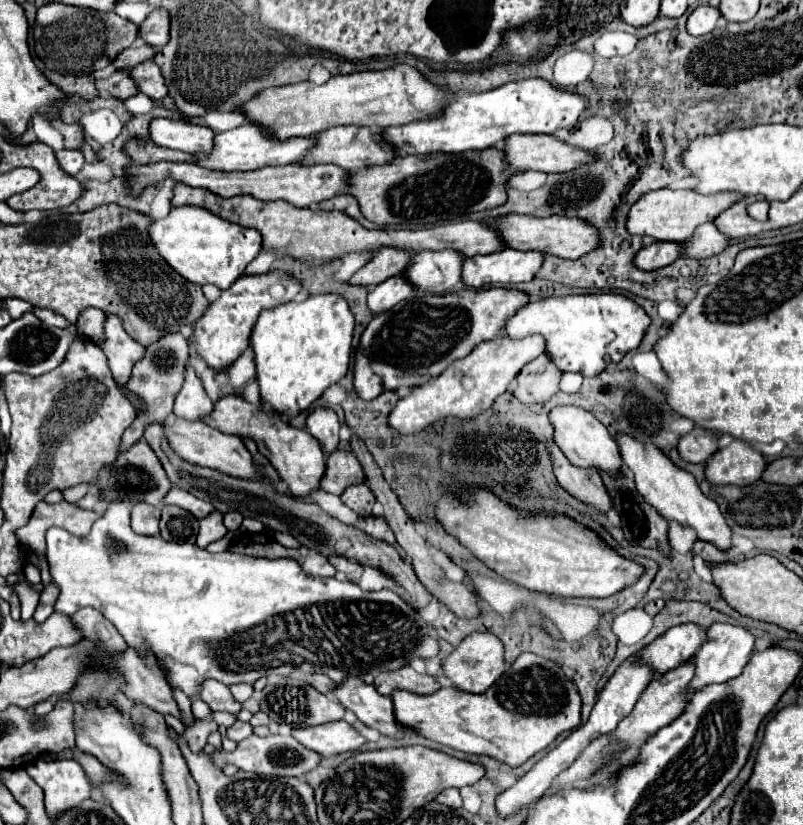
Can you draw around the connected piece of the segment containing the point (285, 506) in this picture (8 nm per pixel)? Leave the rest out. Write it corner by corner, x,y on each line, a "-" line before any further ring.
152,424
150,428
146,428
144,440
150,444
150,448
160,458
160,462
162,462
162,466
164,466
164,470
166,470
166,474
168,474
172,484
176,484
178,488
194,494
200,500
206,500
208,504
214,504
214,508
218,508
218,512
226,514
226,512
238,510
242,516
256,518
262,524
266,524
266,528
272,528
274,532
292,534
302,546
308,546
308,548
312,548
316,552
322,552
326,556
334,556
334,552
336,552
336,556
342,556
342,558
348,558
348,560
356,560
362,566
378,568
384,574
388,574
394,580
394,584
408,594
408,602
416,610
420,610
420,608
424,608
424,606
428,606
432,602
432,594
416,578
412,566
402,562
400,554
390,544
374,540
372,536
364,534
362,530
358,530
354,526
342,524
334,516
328,516
316,504
306,504
300,498
292,498
292,496
280,494
272,484
240,480
240,478
228,476
228,474
224,474
220,470
204,468
204,466
190,464
190,462
182,460
176,452
170,452
170,448
166,448
166,438
162,436
162,424

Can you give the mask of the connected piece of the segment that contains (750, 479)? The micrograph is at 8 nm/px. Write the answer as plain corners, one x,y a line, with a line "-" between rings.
734,440
730,446
714,452
706,462
706,480
712,486
750,486
760,480
766,468
764,456
750,444

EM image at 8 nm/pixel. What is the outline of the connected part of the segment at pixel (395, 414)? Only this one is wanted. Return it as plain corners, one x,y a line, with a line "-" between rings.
526,336
526,340
494,338
490,342
482,342
466,358
450,364
438,378
414,388
406,398
400,398
394,410
388,414
388,424
398,434
408,436
444,418
470,420
486,412
492,402
510,388
522,366
542,354
542,348
542,336

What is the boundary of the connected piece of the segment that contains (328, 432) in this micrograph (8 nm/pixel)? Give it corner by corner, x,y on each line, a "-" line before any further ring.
318,408
308,416
306,422
306,430
320,442
320,446
324,448
324,454
332,454
338,448
338,430
340,430
340,422
336,412
328,410
328,408

